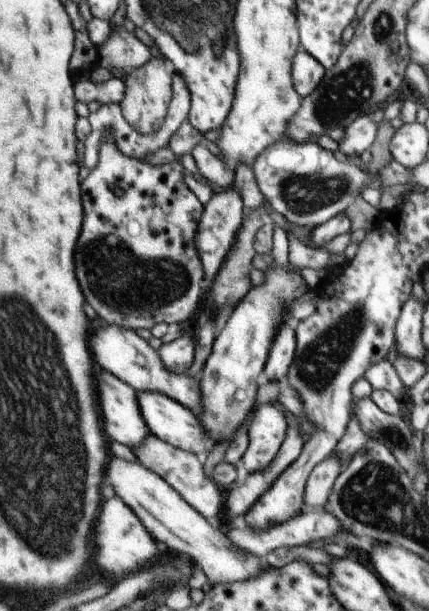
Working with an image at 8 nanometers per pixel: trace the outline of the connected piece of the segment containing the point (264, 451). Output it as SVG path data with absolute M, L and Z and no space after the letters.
M259 404L251 414L245 430L248 444L241 456L247 473L261 472L275 460L286 435L286 423L279 409L270 404Z

